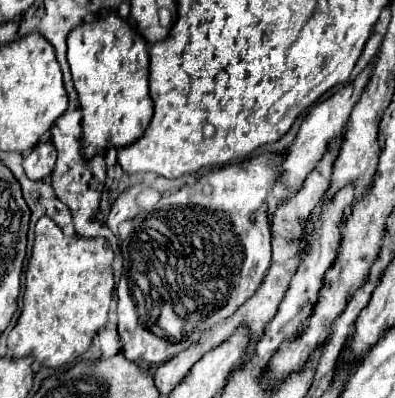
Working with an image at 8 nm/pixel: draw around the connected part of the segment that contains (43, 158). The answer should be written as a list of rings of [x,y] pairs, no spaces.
[[[50,141],[38,143],[26,157],[24,157],[24,171],[32,181],[44,181],[56,163],[56,149]]]

